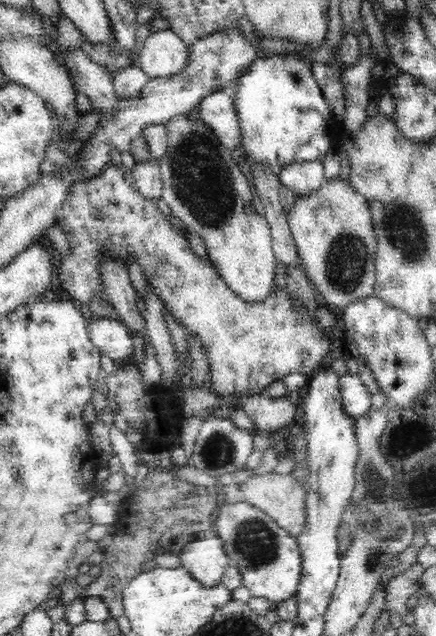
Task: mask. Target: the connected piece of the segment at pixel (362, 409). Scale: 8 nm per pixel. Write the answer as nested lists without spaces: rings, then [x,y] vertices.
[[[346,374],[339,377],[338,385],[340,385],[340,403],[344,413],[351,420],[359,420],[366,415],[372,408],[371,393],[366,390],[364,382],[358,376]]]

